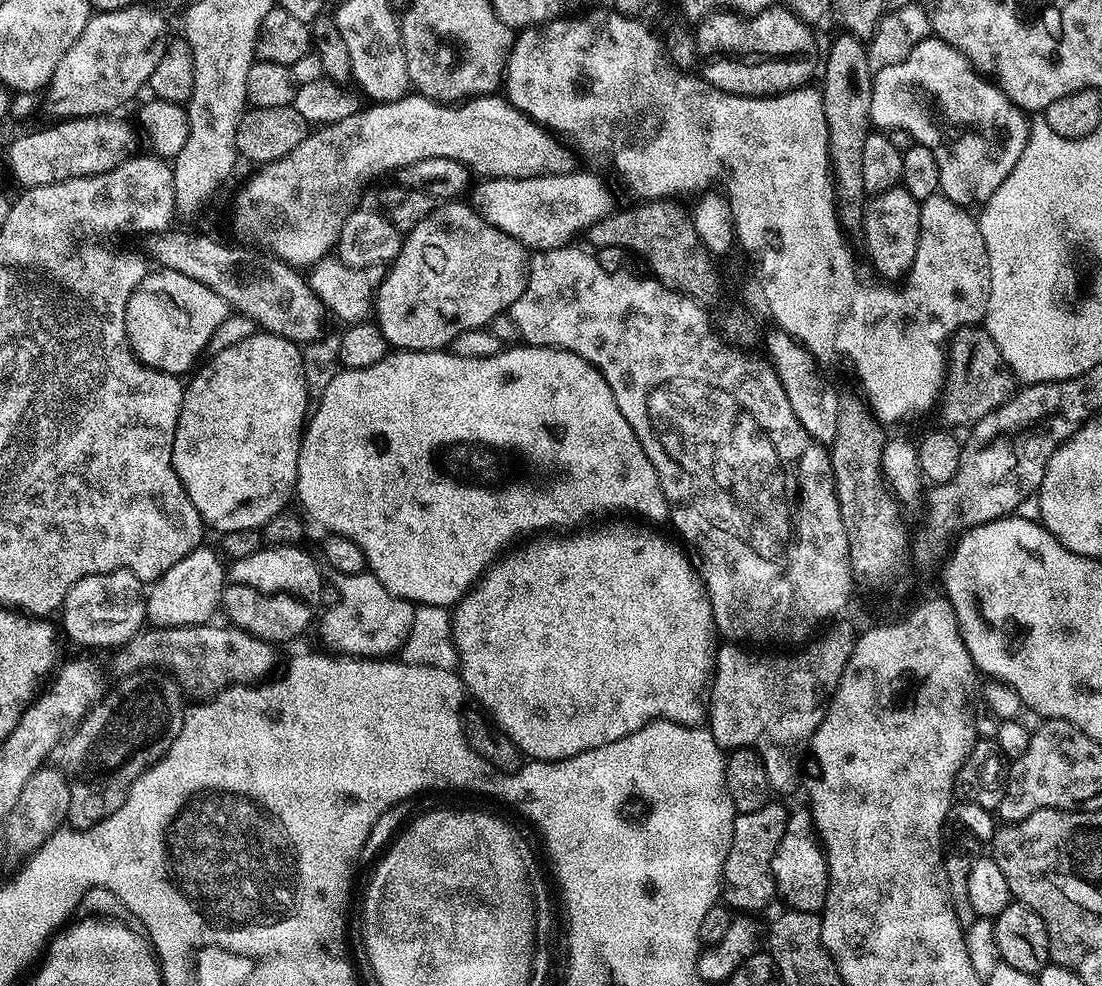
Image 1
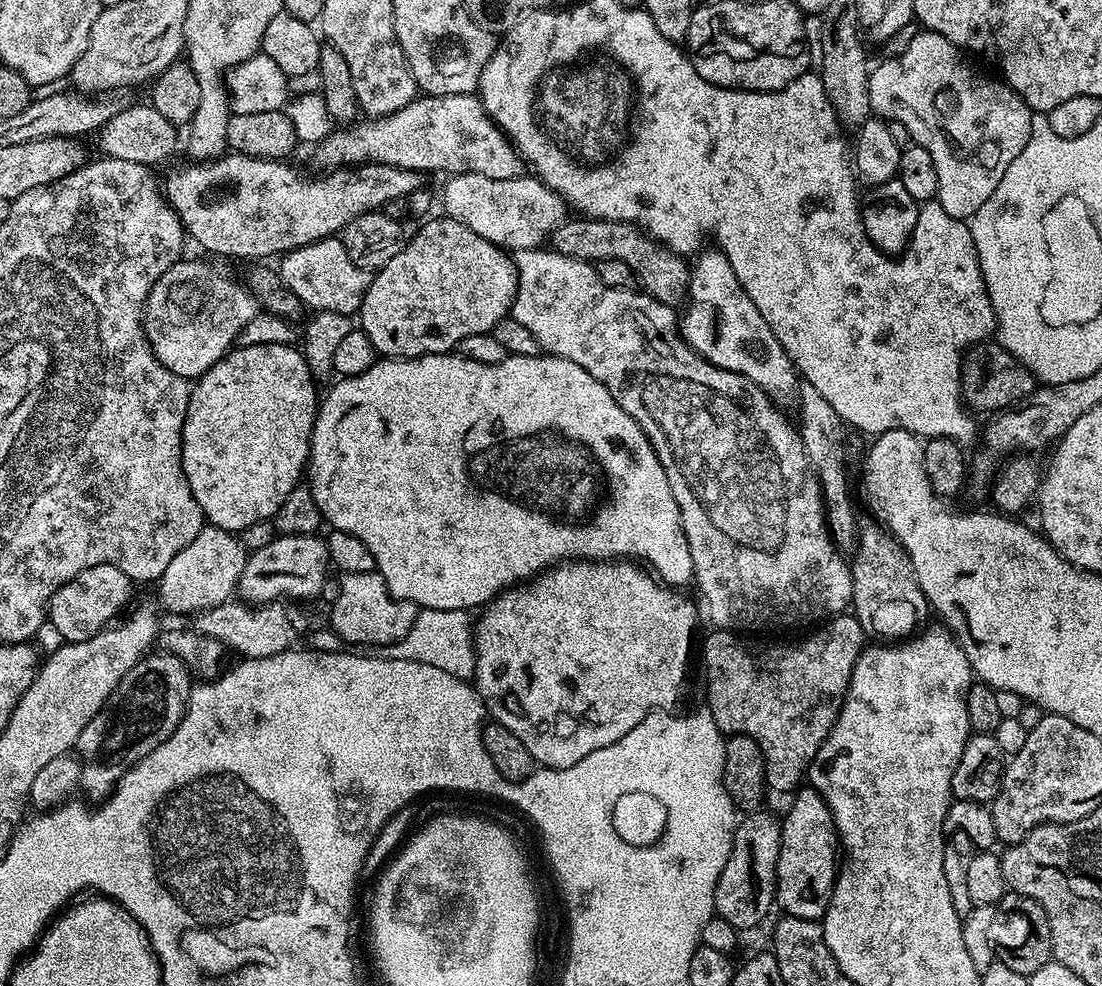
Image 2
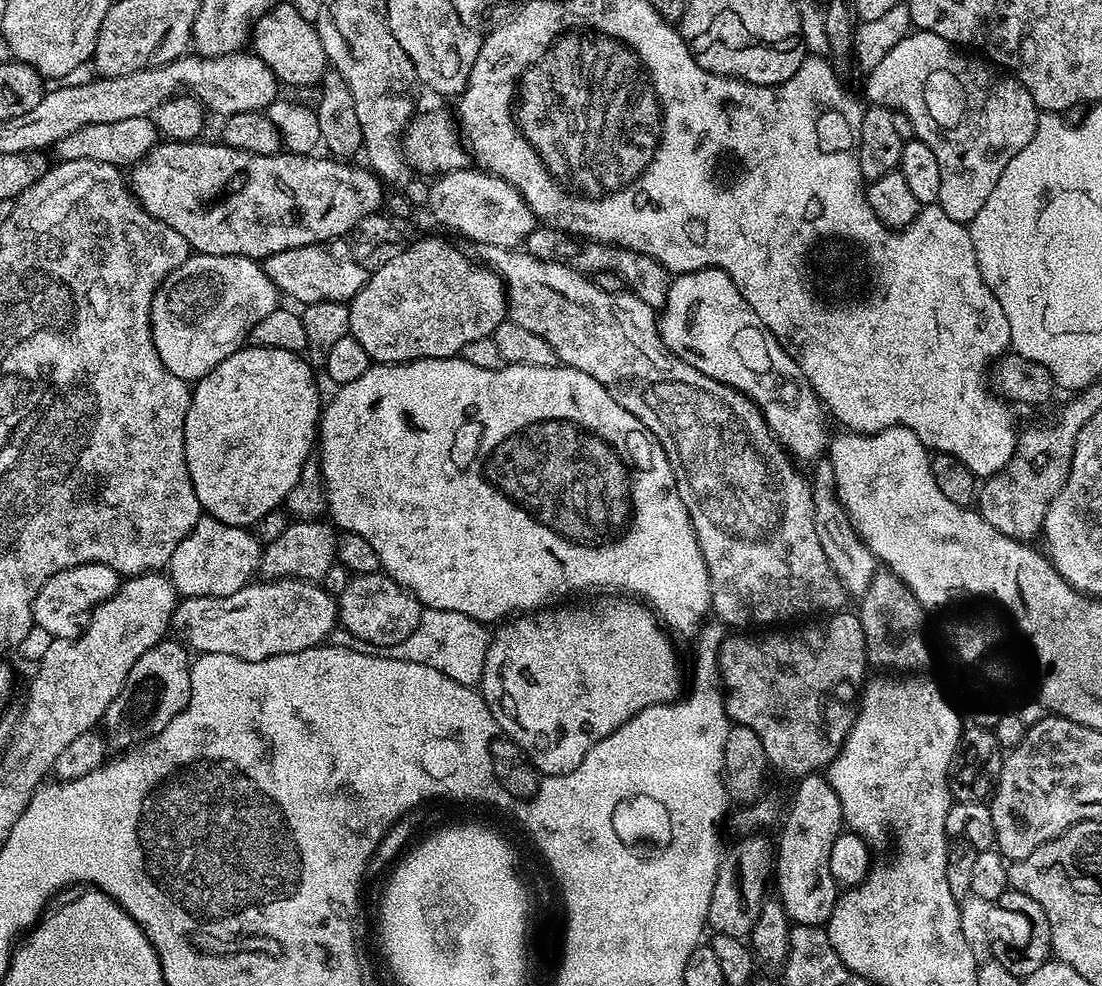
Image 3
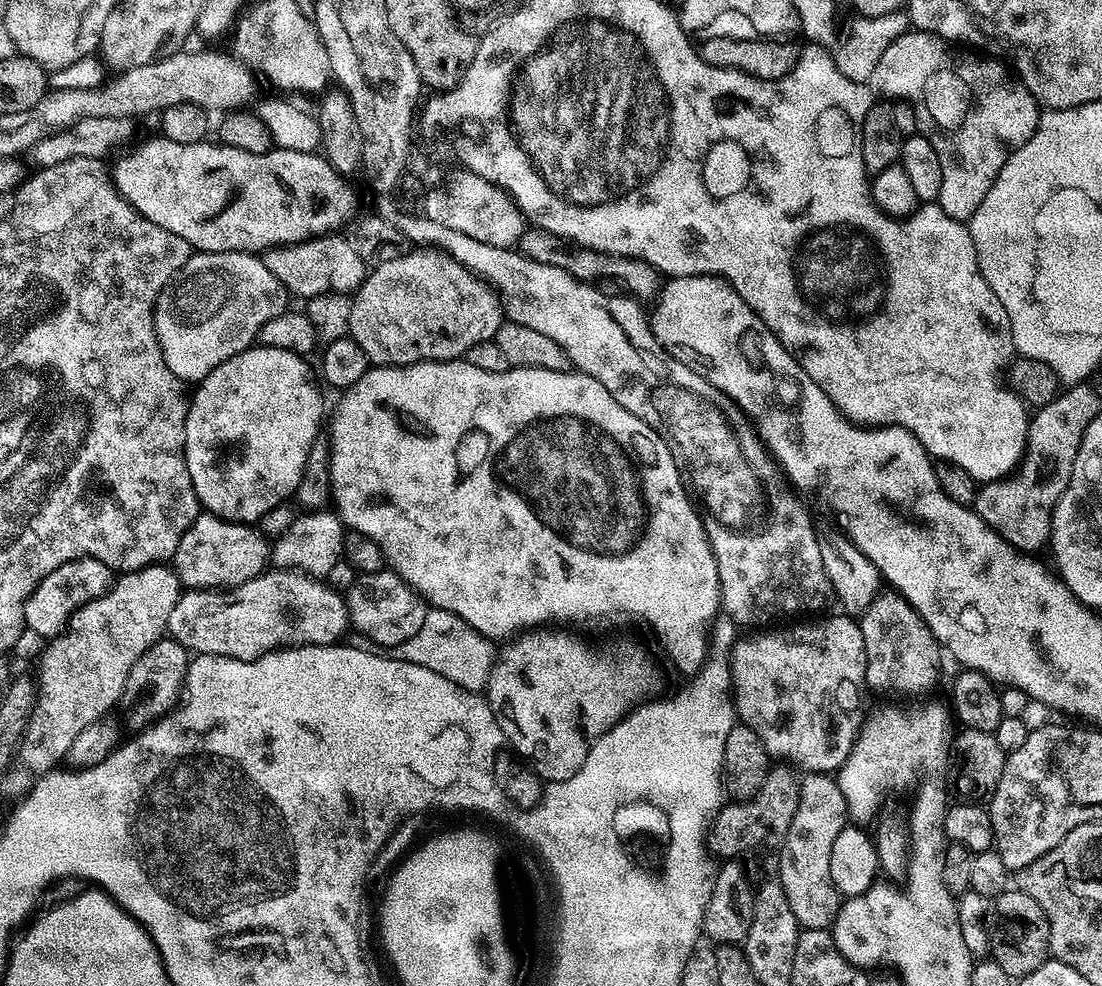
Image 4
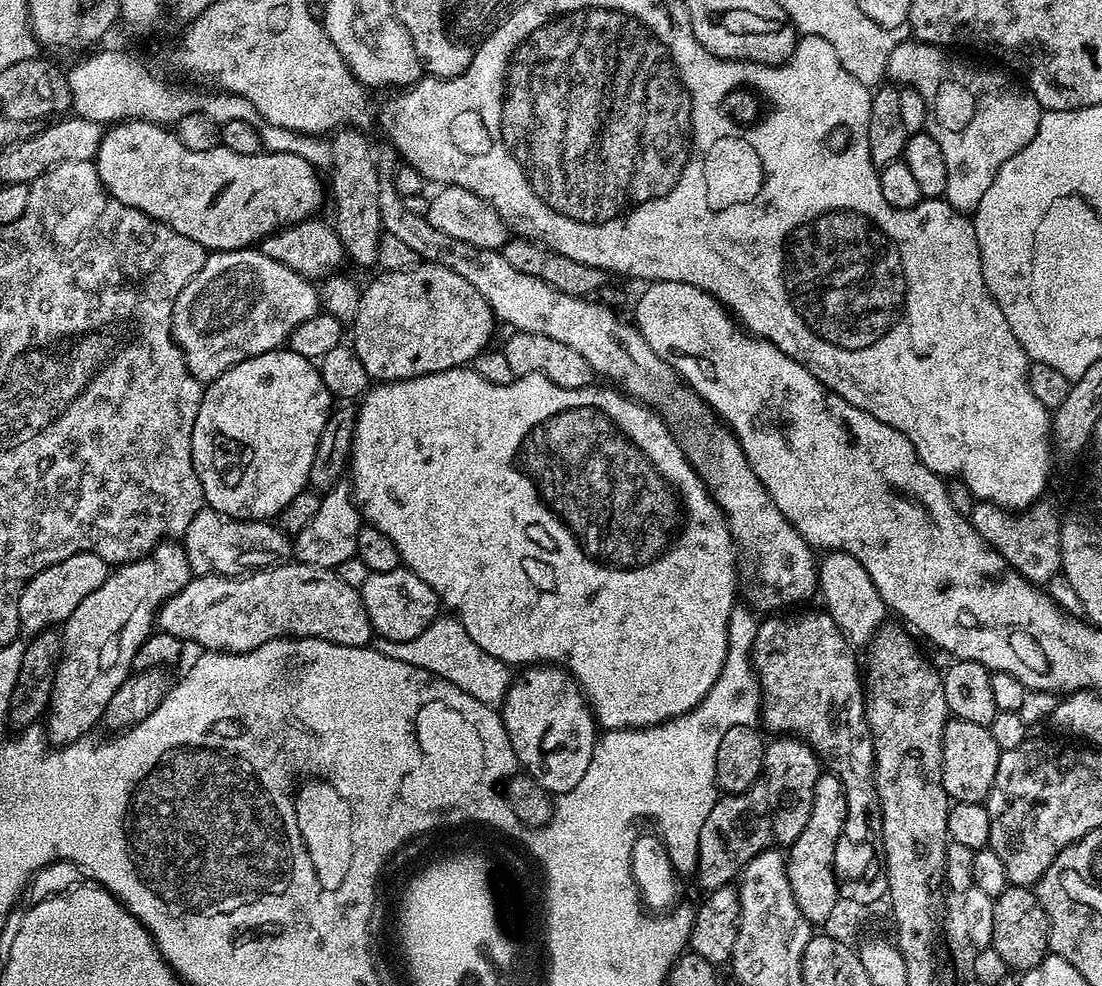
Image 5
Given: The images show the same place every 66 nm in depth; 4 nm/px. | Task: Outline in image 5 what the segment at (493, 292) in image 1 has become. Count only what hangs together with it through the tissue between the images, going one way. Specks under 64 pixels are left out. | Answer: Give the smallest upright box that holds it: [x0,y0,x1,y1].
[350,263,494,382]

